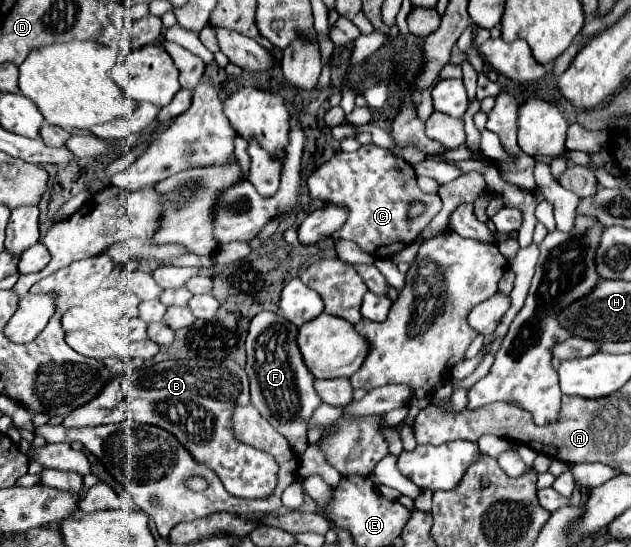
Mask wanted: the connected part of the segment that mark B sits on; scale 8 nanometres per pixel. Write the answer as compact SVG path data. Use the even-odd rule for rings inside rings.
M165 360L127 374L113 374L99 396L73 410L63 420L63 426L83 428L119 424L125 420L159 426L171 432L195 462L211 468L229 494L269 496L277 486L279 464L271 454L255 450L235 438L231 420L227 420L227 400L235 406L249 404L249 378L235 360Z

